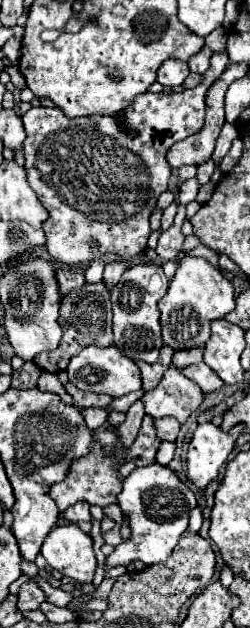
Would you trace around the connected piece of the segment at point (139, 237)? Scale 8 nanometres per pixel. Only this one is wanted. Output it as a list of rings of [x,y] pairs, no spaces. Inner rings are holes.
[[[213,54],[213,60],[211,60],[211,66],[209,66],[209,70],[205,72],[205,80],[201,80],[201,84],[197,86],[197,88],[193,88],[193,90],[183,90],[183,92],[179,92],[179,94],[151,94],[151,92],[145,92],[145,94],[141,94],[141,96],[137,96],[135,100],[133,100],[133,104],[129,106],[129,108],[125,108],[121,114],[117,114],[117,116],[99,116],[99,114],[95,114],[95,116],[81,116],[81,118],[67,118],[59,108],[31,108],[29,112],[25,112],[21,118],[23,118],[23,124],[25,124],[25,132],[27,132],[27,138],[25,138],[25,146],[23,146],[23,150],[25,150],[25,170],[27,170],[27,180],[29,180],[29,186],[35,190],[35,194],[37,194],[37,198],[41,200],[41,204],[45,206],[45,210],[49,212],[49,220],[45,220],[45,224],[43,224],[43,230],[45,230],[45,236],[47,236],[47,252],[51,254],[51,258],[53,260],[57,260],[59,264],[65,264],[65,266],[89,266],[93,260],[97,260],[97,258],[125,258],[125,260],[129,260],[129,258],[133,258],[133,256],[137,256],[145,246],[147,246],[147,238],[149,238],[149,234],[151,234],[151,228],[149,228],[149,216],[151,216],[151,212],[155,210],[155,206],[157,206],[157,198],[167,190],[167,184],[169,184],[169,178],[171,178],[171,166],[169,166],[169,162],[167,162],[167,158],[165,158],[165,154],[167,154],[167,150],[175,144],[175,142],[179,142],[179,140],[183,140],[183,138],[187,138],[187,136],[191,136],[191,134],[195,134],[199,128],[203,128],[203,118],[205,118],[205,94],[207,94],[207,90],[209,90],[209,86],[223,74],[223,70],[227,68],[227,62],[229,62],[229,58],[227,58],[227,54]]]

